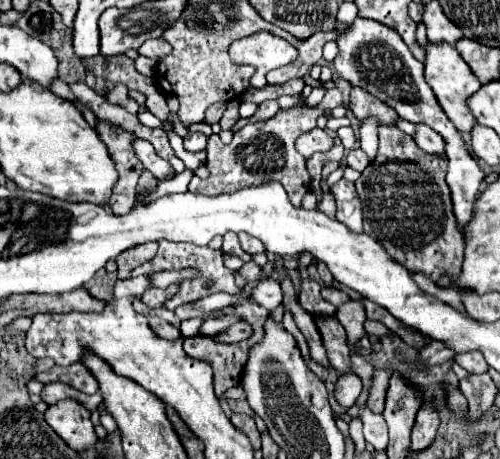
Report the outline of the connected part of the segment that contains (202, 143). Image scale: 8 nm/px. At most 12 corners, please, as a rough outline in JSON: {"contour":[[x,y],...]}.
{"contour":[[190,134],[184,140],[188,152],[200,152],[206,148],[208,138],[204,134]]}

